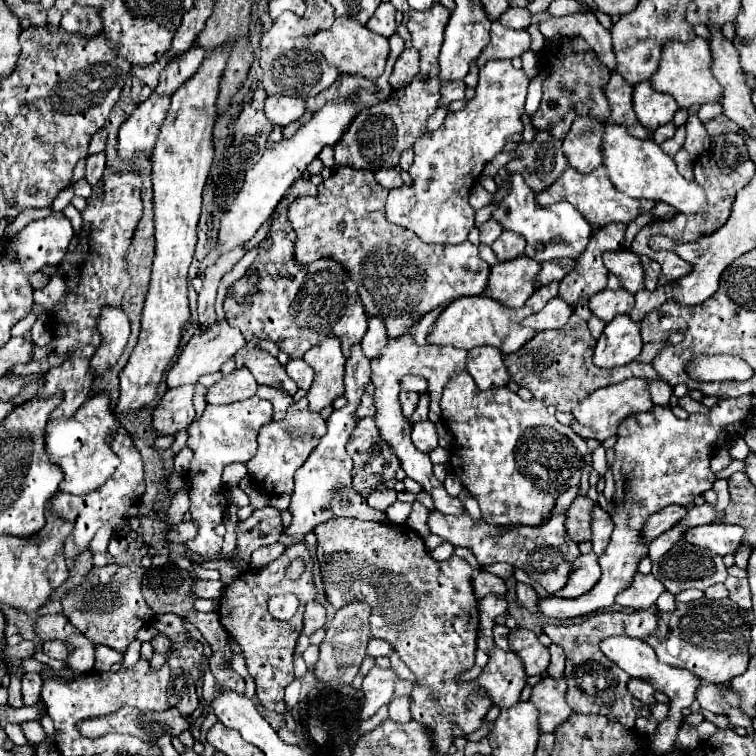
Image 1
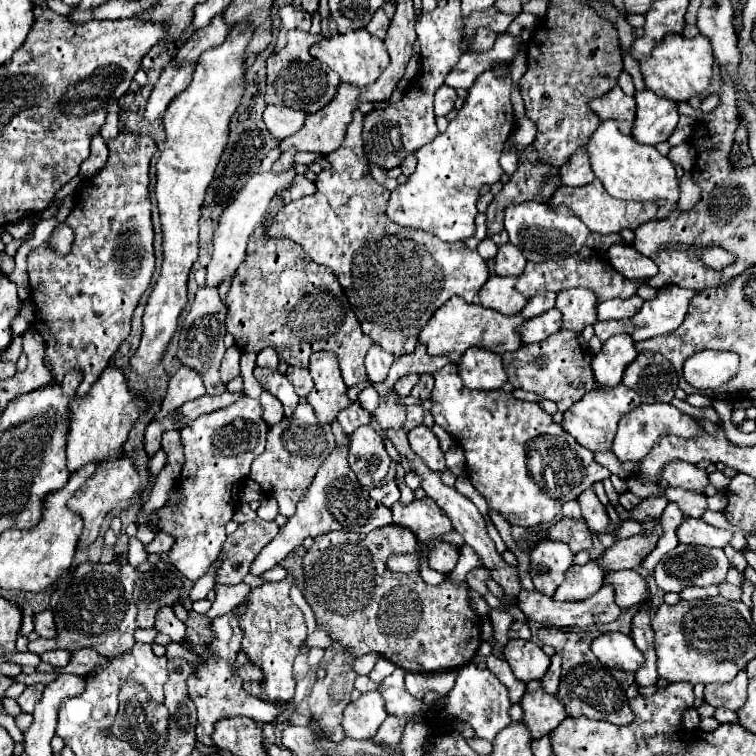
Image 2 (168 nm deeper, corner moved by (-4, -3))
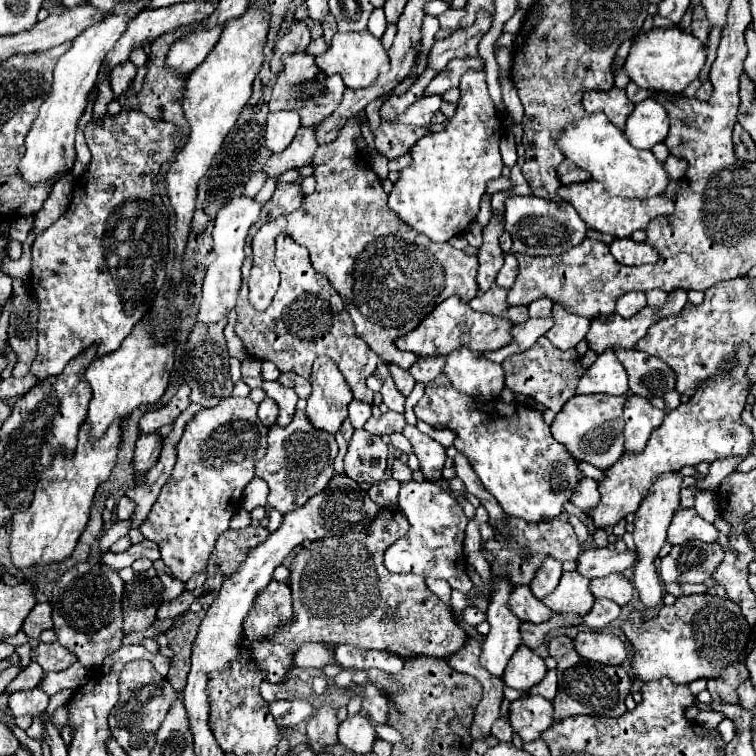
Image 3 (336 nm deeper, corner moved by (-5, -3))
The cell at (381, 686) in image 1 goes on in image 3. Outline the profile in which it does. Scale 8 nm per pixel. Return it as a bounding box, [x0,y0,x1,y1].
[339,715,375,755]

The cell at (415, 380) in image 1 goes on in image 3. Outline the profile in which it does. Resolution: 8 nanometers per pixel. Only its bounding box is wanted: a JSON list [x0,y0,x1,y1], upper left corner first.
[389,365,415,397]

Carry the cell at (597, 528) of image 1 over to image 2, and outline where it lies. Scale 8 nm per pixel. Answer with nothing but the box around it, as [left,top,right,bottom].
[578,489,610,535]

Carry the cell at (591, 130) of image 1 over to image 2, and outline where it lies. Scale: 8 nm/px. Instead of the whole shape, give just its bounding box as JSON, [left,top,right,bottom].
[560,147,594,187]

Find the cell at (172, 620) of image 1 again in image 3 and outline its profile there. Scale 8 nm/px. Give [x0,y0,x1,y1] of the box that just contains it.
[249,507,467,683]

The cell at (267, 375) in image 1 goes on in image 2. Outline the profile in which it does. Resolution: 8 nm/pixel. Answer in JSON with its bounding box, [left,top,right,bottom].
[254,367,300,417]

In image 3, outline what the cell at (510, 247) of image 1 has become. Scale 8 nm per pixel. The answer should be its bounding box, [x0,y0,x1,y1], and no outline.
[497,253,519,289]

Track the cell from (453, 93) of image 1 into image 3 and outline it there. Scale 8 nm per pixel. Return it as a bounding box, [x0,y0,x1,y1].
[395,95,443,125]

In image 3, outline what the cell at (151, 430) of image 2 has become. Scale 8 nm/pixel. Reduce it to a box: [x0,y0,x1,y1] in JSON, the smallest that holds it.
[133,435,161,473]

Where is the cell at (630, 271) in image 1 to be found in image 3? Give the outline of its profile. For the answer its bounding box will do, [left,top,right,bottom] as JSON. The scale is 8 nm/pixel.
[611,239,659,265]

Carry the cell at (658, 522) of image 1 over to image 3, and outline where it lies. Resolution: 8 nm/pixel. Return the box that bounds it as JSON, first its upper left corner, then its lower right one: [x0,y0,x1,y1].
[577,547,633,579]

